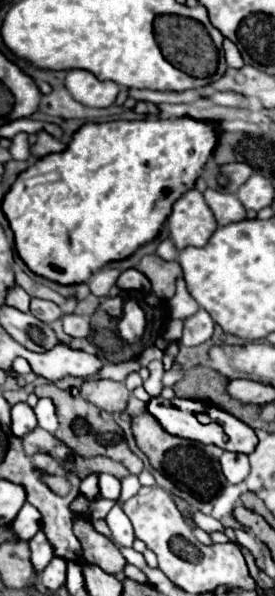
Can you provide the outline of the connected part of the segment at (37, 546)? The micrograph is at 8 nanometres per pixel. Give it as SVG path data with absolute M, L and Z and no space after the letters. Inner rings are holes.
M38 531L30 541L30 549L32 549L32 565L40 573L50 563L50 559L54 557L54 547L46 539L44 531Z

